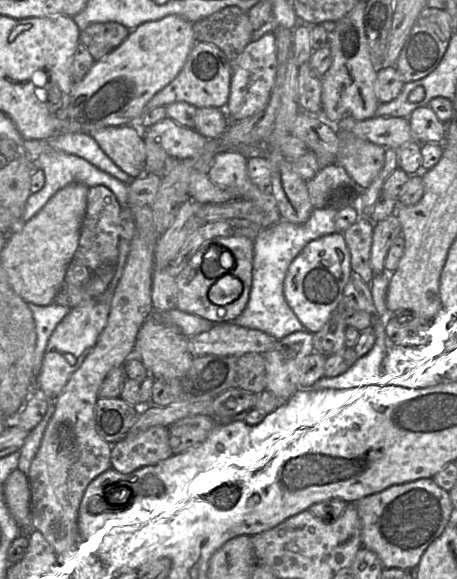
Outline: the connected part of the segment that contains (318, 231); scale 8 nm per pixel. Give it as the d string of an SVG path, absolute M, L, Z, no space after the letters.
M333 207L314 209L305 223L281 220L257 235L254 239L250 298L246 309L233 324L276 343L285 342L290 335L305 330L285 301L284 280L291 263L309 242L338 232L335 225L337 211Z

